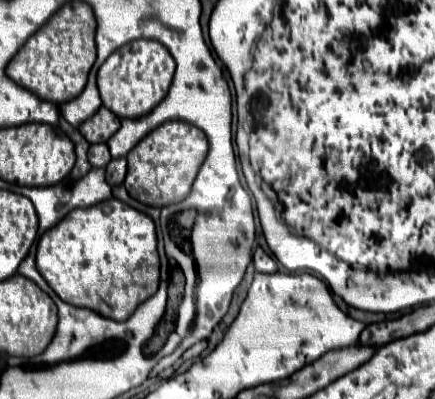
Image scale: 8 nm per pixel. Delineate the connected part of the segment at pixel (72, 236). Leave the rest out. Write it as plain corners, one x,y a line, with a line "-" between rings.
111,197
87,209
75,209
37,243
37,269
49,287
67,303
87,307
107,319
125,321
139,303
149,299
159,285
159,255
155,223
149,215

